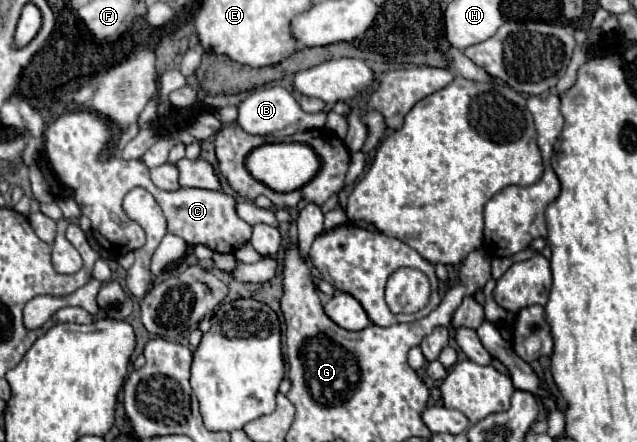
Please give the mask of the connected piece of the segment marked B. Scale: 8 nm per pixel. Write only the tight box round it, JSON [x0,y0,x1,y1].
[237,87,327,136]

